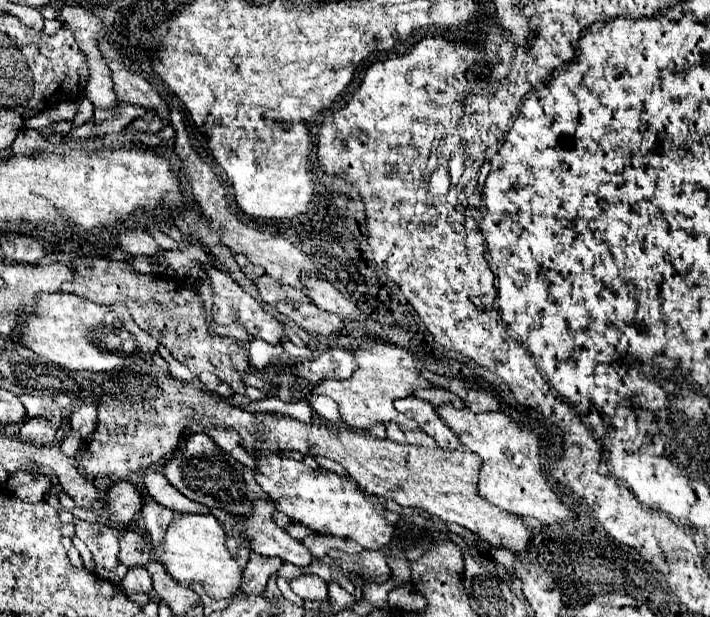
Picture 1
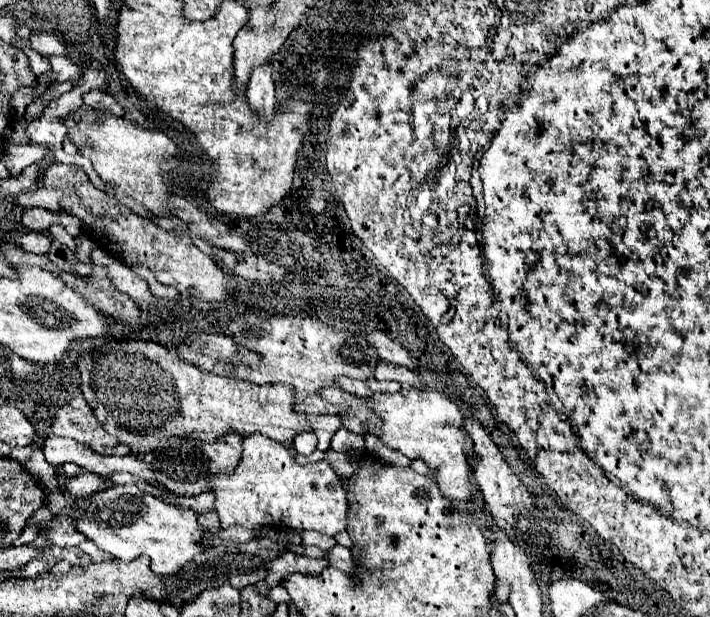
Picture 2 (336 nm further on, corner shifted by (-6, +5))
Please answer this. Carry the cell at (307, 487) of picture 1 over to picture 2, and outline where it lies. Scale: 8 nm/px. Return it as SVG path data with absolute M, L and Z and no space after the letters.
M252 433L242 439L242 457L232 475L214 475L210 479L210 493L214 493L214 511L218 513L220 527L234 525L260 529L314 529L326 535L336 535L346 529L346 491L340 477L326 461L298 465L290 451L262 433Z

